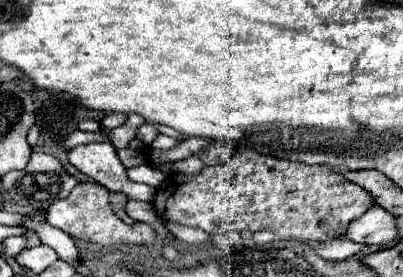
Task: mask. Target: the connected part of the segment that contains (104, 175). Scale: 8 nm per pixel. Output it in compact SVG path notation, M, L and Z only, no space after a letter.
M86 143L68 151L68 161L104 185L108 191L118 191L140 201L154 201L156 189L142 183L132 183L126 177L126 167L120 163L116 147L112 143Z

